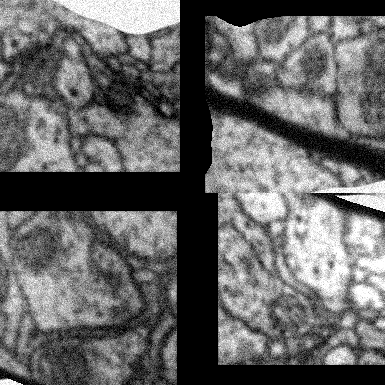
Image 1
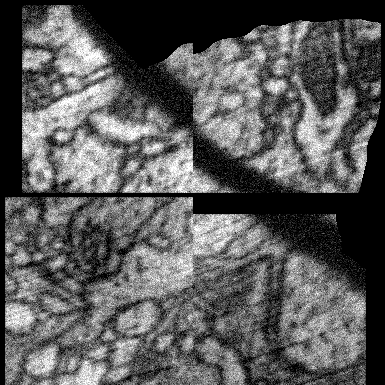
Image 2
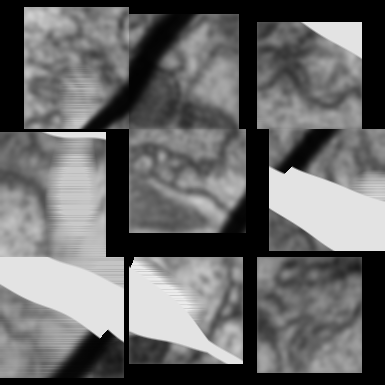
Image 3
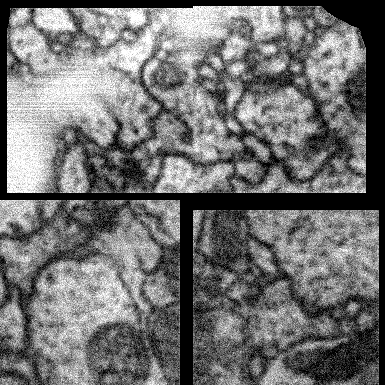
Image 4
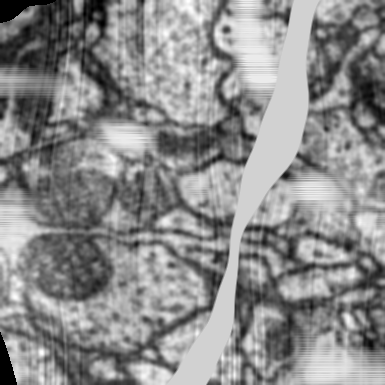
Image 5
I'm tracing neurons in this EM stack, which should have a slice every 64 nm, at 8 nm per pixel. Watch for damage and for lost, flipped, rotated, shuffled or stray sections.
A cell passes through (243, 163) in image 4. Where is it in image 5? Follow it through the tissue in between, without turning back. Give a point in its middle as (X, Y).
(230, 88)

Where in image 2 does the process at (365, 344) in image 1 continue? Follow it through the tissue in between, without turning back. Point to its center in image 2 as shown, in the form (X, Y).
(236, 293)

